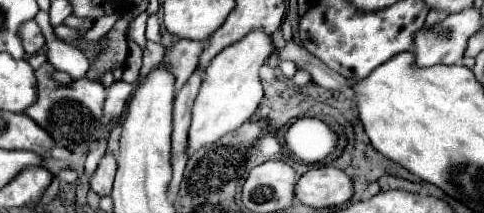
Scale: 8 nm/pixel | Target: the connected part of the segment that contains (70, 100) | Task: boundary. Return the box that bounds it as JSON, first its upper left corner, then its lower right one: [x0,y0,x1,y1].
[25,62,105,154]

